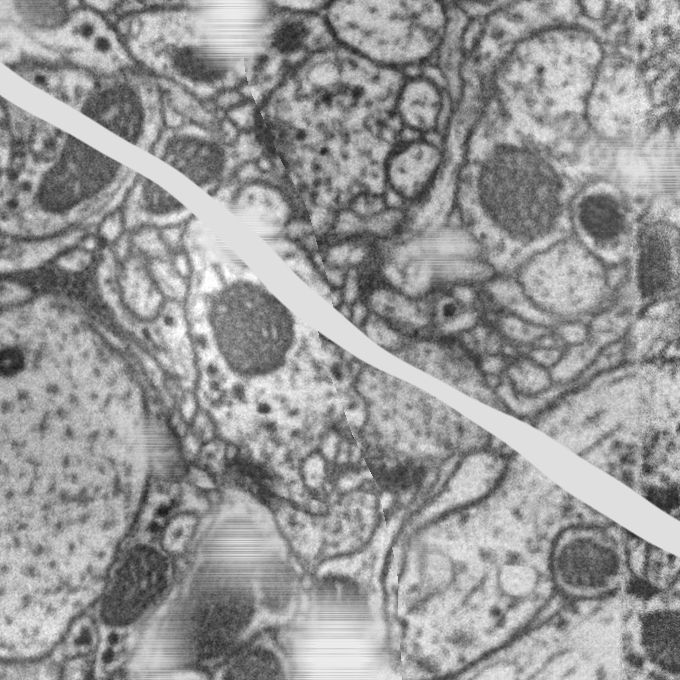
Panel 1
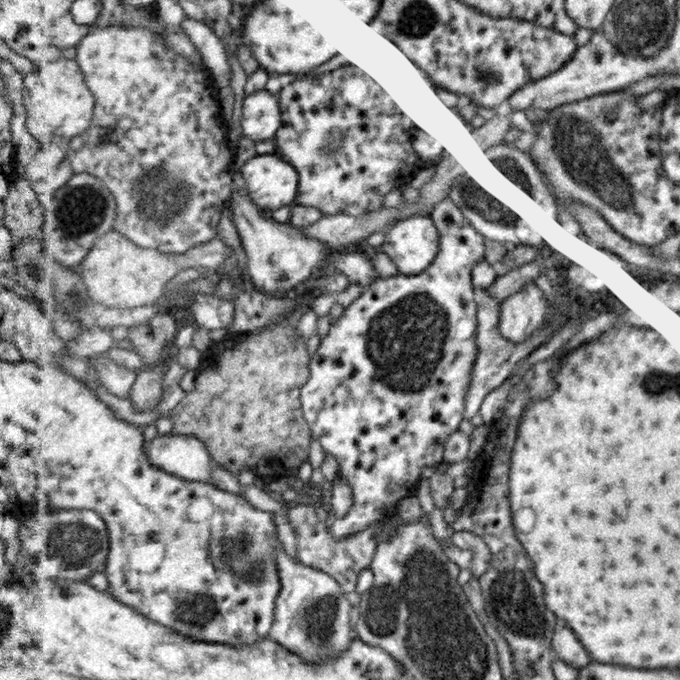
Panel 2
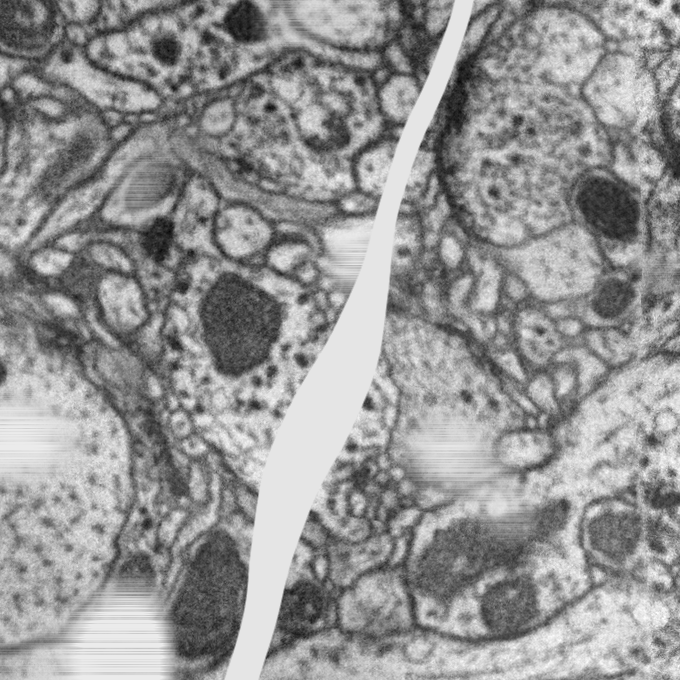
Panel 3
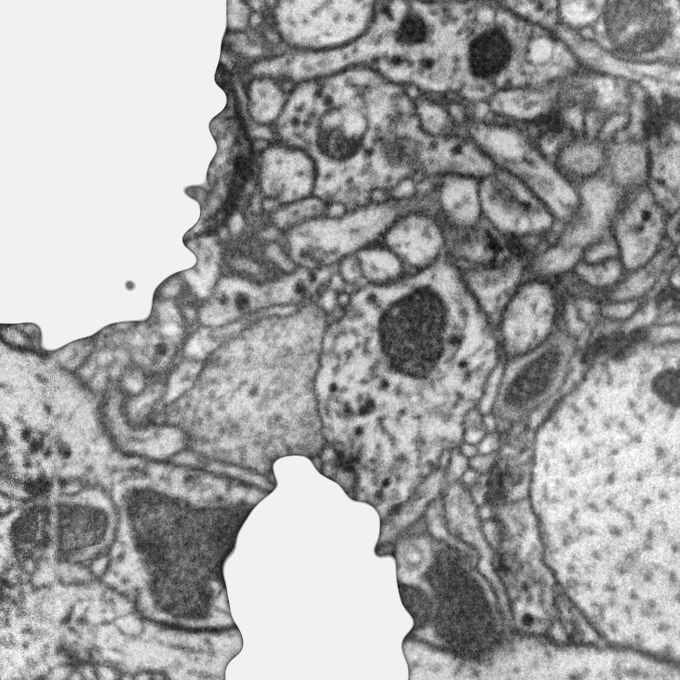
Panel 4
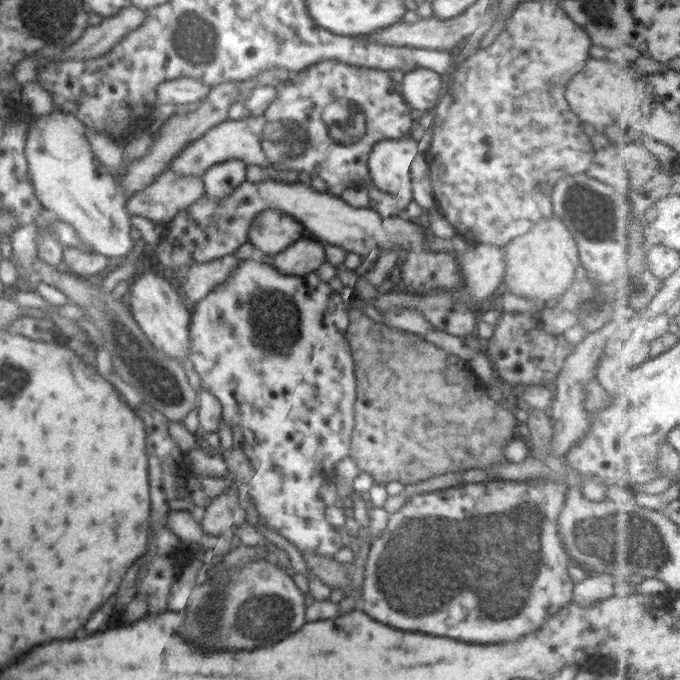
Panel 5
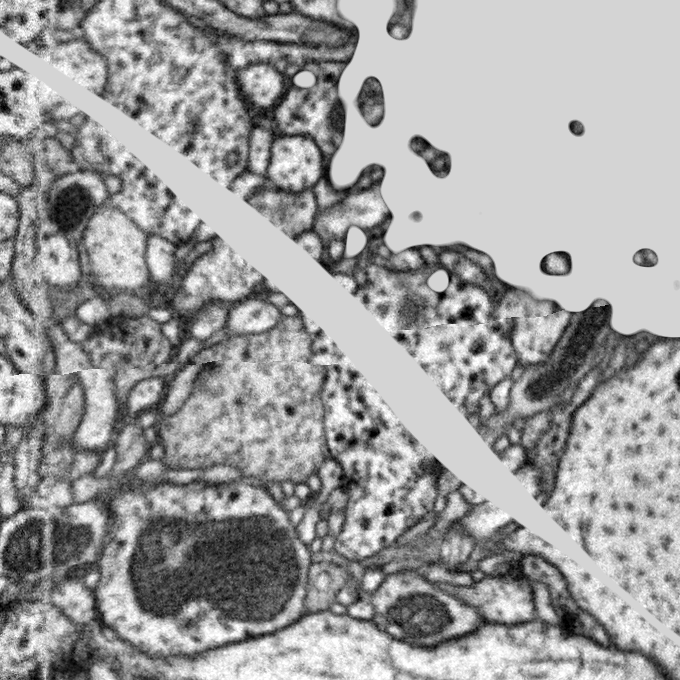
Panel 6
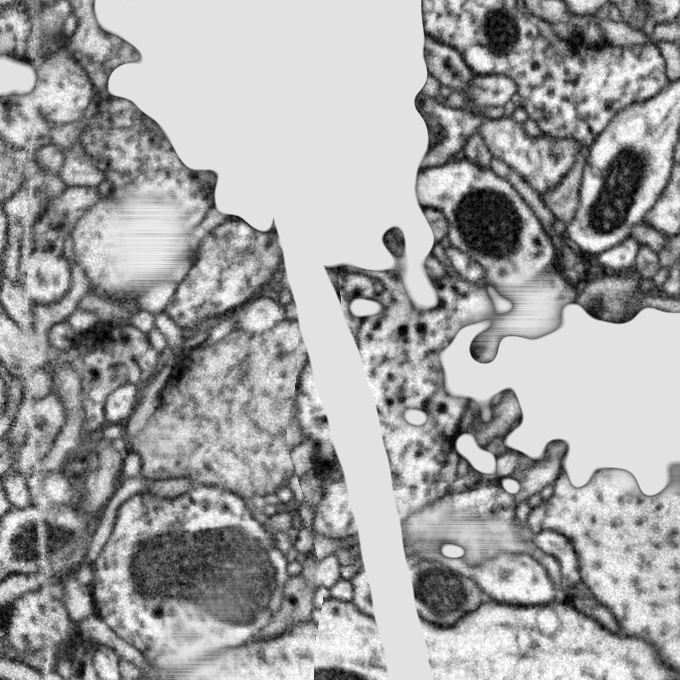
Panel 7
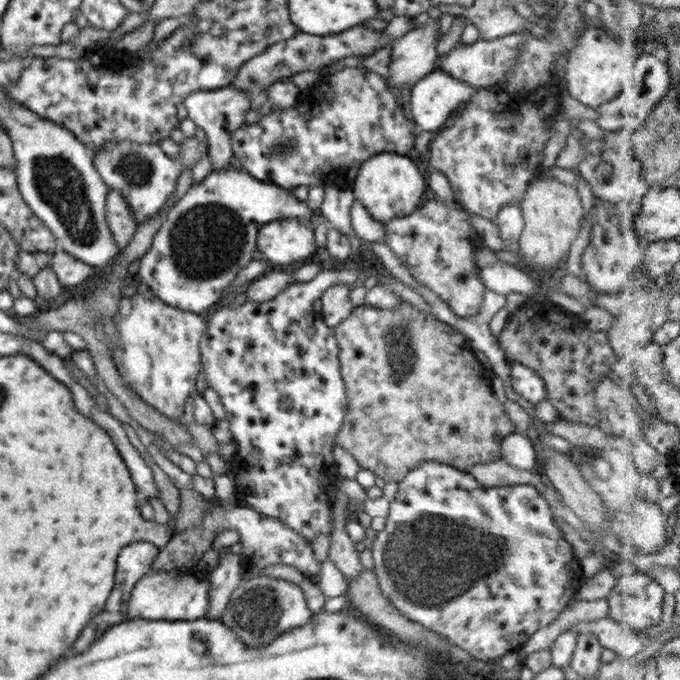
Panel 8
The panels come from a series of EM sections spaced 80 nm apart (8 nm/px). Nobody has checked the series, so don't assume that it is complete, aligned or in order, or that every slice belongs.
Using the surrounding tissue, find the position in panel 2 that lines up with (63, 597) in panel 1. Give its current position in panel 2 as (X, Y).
(586, 608)

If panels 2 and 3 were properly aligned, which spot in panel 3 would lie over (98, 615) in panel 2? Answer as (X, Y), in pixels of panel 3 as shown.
(595, 612)

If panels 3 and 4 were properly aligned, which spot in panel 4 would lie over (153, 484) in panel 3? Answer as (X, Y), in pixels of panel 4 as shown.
(506, 490)

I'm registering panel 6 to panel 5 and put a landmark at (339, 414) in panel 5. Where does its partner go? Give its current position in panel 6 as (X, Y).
(334, 415)

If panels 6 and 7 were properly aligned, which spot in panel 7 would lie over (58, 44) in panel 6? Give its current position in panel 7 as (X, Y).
(43, 66)

